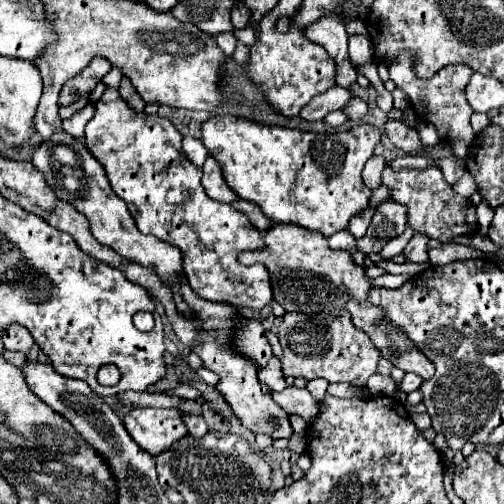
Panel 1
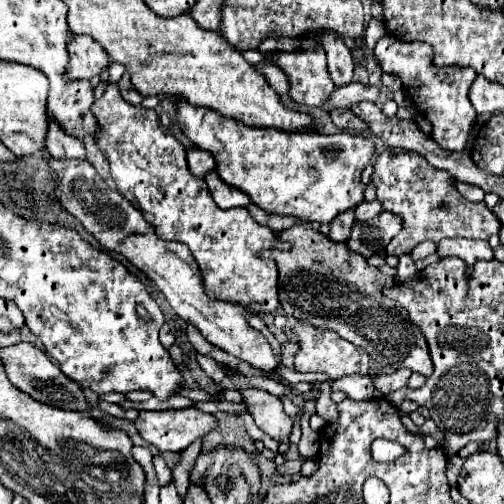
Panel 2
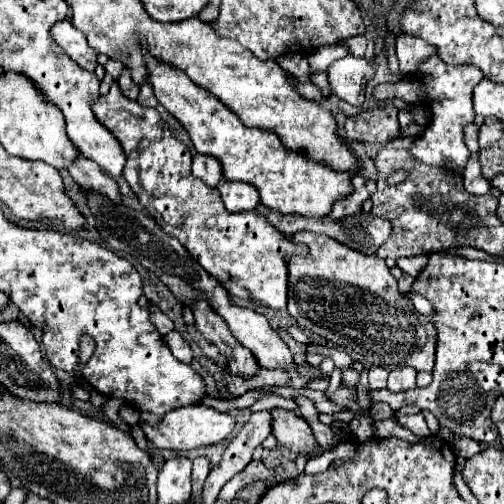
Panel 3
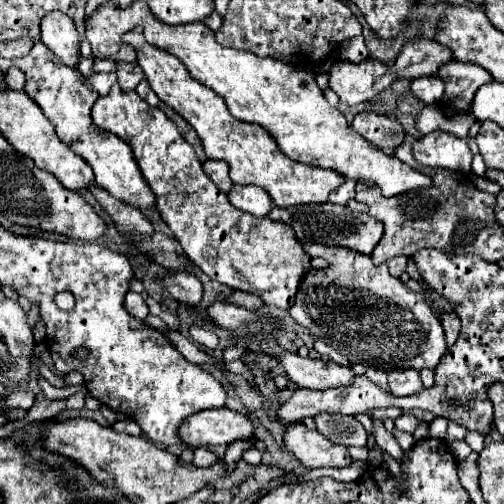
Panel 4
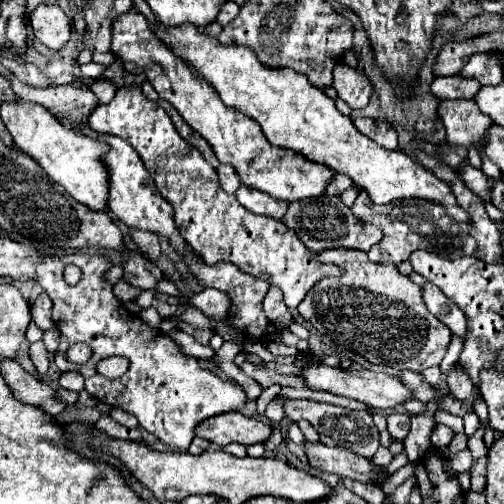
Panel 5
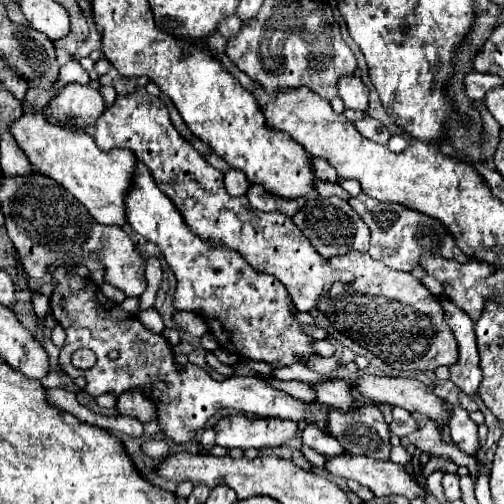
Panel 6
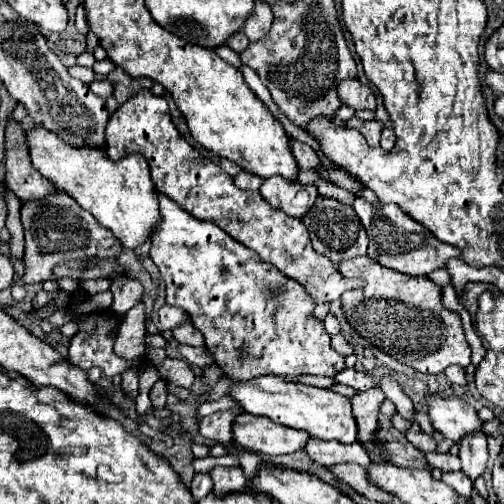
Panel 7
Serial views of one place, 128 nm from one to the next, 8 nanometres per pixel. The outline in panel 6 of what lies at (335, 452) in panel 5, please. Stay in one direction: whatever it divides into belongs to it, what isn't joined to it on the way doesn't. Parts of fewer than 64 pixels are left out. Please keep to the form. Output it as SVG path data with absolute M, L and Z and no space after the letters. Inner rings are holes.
M342 454L336 458L326 458L326 470L334 476L356 480L362 486L368 486L378 498L390 494L400 494L408 500L426 498L426 490L402 464L384 462L368 456Z

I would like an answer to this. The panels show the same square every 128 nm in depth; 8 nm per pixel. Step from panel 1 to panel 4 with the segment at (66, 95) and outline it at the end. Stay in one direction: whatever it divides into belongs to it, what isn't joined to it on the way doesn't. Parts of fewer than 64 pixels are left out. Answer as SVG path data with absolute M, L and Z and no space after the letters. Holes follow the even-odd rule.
M50 12L40 22L40 38L48 46L48 50L60 58L66 66L76 66L78 62L78 32L70 16L62 12Z

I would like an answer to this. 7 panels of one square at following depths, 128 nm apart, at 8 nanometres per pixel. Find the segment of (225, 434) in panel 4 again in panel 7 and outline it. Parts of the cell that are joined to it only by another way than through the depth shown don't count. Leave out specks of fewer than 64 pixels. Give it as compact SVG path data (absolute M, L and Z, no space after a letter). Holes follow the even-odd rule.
M240 414L234 422L234 442L240 448L266 456L284 456L302 450L308 438L308 432L280 426L264 416Z

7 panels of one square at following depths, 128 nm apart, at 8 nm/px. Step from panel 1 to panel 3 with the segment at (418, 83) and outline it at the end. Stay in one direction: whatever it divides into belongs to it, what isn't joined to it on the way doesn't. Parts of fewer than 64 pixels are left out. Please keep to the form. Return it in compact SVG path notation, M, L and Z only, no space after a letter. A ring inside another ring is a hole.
M430 58L418 68L416 78L426 84L426 104L432 110L434 118L430 120L422 136L412 142L410 154L424 164L462 170L470 158L470 150L464 144L462 130L466 124L474 122L476 114L472 110L472 90L484 78L484 74L476 66L452 66L444 64L440 58Z

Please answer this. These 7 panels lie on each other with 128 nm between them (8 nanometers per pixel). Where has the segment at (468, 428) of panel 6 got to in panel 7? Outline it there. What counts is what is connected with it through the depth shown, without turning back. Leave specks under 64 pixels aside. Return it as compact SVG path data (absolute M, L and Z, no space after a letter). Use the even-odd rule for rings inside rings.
M470 434L460 442L460 460L462 460L462 472L474 482L480 478L486 470L488 462L488 448L486 448L486 436L484 434Z

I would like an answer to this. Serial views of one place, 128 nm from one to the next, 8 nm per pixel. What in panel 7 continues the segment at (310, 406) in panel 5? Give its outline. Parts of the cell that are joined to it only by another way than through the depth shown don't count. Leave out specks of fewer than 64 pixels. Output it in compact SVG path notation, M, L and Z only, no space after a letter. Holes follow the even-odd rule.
M386 400L382 406L380 406L380 430L378 430L378 438L386 440L388 444L388 450L386 450L386 456L390 458L392 464L400 464L404 468L426 468L428 466L428 460L424 456L422 450L414 448L398 430L392 428L392 424L388 422L388 416L394 416L396 414L396 406L392 400Z

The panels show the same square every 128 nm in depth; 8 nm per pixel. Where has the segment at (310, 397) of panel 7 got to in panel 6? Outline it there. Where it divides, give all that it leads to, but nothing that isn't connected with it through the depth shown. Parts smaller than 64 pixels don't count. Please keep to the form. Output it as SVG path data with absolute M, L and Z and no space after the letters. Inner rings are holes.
M72 264L58 266L52 274L52 278L58 280L58 286L54 288L50 298L52 314L56 322L62 324L66 330L66 342L60 350L58 362L70 378L84 376L88 380L86 390L92 396L100 396L104 392L114 392L118 396L124 390L140 388L144 396L148 396L156 404L156 418L160 420L162 430L168 434L170 440L178 444L192 440L196 430L200 430L204 422L220 408L234 408L256 416L274 416L282 420L292 420L296 424L306 422L328 432L328 404L320 404L318 400L304 402L292 398L290 394L272 388L266 380L260 380L256 376L232 376L228 380L214 382L206 374L206 370L200 370L194 364L186 364L184 370L178 370L172 358L170 344L164 340L164 336L148 332L140 324L140 320L134 318L134 314L128 314L126 310L122 310L120 304L108 300L92 280L66 276L68 266ZM78 348L90 348L96 354L98 362L88 370L74 368L70 356ZM112 350L120 352L118 360L108 358Z

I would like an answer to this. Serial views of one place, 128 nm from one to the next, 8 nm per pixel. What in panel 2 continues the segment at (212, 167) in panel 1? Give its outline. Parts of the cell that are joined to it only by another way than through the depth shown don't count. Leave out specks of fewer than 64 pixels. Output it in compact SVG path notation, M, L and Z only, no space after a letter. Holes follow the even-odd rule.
M208 174L206 184L214 196L214 202L220 208L236 208L236 206L248 206L250 204L250 200L248 200L248 196L244 196L244 192L224 184L224 180L220 180L220 176L216 176L216 174Z

